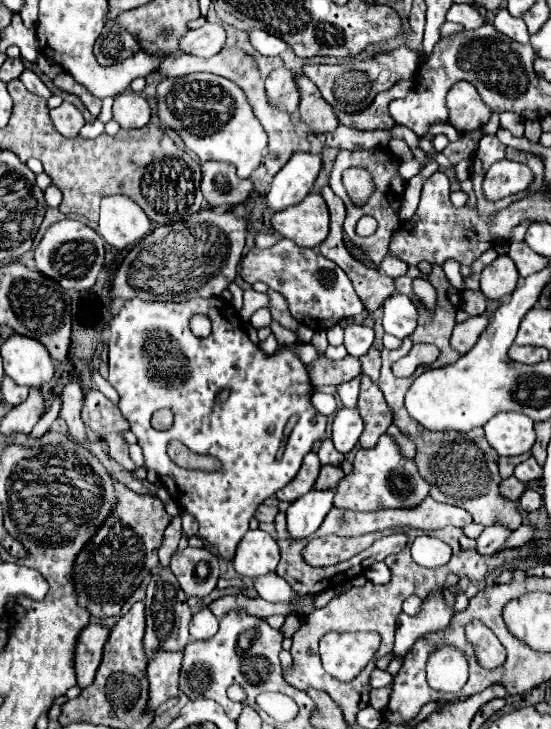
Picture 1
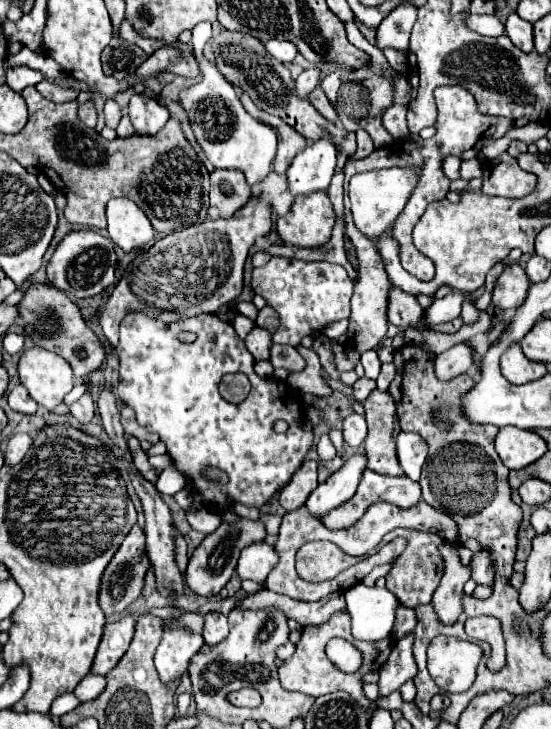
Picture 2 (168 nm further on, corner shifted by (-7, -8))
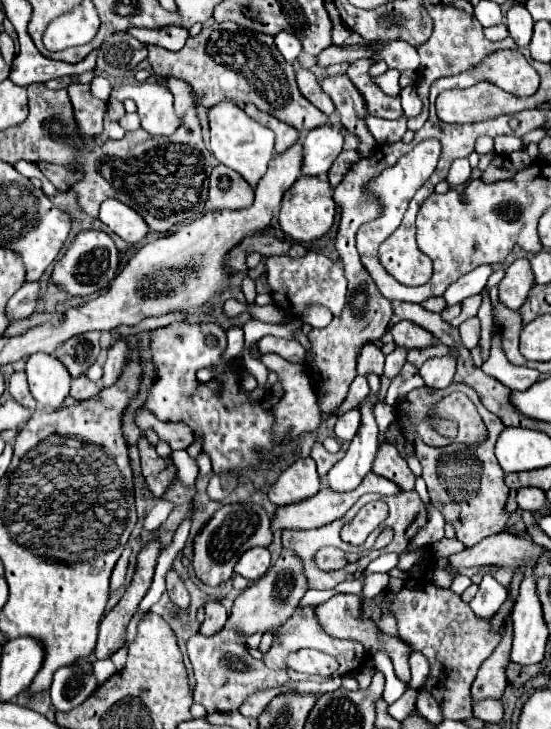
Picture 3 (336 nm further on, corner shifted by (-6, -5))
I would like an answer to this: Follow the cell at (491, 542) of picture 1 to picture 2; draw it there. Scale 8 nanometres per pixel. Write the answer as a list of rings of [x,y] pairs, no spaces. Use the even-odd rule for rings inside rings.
[[[479,549],[477,553],[473,553],[471,557],[471,577],[479,583],[479,585],[491,585],[493,583],[493,561],[491,561],[491,551],[489,549]]]

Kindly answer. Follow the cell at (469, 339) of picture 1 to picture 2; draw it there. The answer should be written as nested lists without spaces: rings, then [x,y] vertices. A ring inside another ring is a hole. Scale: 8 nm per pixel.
[[[459,343],[459,345],[447,349],[443,355],[439,355],[435,359],[437,377],[447,381],[447,379],[453,379],[461,373],[467,373],[475,363],[473,355],[475,355],[475,349],[467,343]]]

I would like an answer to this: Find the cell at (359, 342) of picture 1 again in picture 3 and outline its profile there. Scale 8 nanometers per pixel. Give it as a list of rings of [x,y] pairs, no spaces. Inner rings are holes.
[[[368,374],[368,384],[372,398],[364,400],[360,406],[360,428],[352,438],[346,456],[324,478],[324,484],[336,492],[358,488],[362,478],[372,470],[372,462],[378,452],[378,424],[374,420],[374,406],[378,402],[380,378],[376,374]]]

